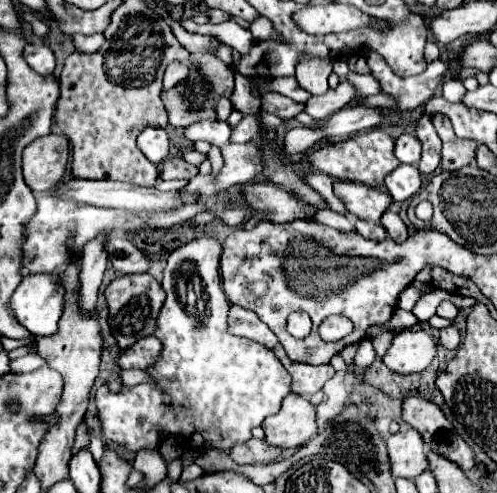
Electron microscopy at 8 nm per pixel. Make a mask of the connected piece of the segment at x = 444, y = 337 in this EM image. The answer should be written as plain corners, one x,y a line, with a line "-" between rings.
448,326
440,330
440,344
448,350
454,350
460,344
460,332
456,326

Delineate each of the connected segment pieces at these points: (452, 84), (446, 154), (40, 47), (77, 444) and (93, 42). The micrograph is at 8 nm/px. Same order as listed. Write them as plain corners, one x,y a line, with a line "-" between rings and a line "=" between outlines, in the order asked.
450,79
443,84
443,97
452,103
461,103
467,90
461,81
=
432,116
432,122
442,140
442,168
454,172
462,166
468,166
474,160
478,144
474,140
458,138
452,130
450,120
444,116
=
26,44
24,58
28,60
30,68
36,70
38,74
42,74
42,76
50,76
56,68
54,52
44,44
=
82,420
78,430
76,430
76,440
74,440
74,446
72,446
72,454
78,454
82,448
88,448
90,444
90,434
86,430
86,422
=
72,34
72,42
74,42
74,46
76,46
78,52
82,52
82,54
92,54
92,52
96,52
96,50
102,46
104,36
102,36
102,34
98,34
98,36

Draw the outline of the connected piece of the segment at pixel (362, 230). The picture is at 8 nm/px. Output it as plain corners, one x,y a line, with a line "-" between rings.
356,220
356,232
362,234
364,238
370,238
370,240
386,240
388,238
382,224
368,222
368,220

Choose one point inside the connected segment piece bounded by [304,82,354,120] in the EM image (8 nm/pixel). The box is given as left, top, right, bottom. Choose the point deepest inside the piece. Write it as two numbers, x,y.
321,107

